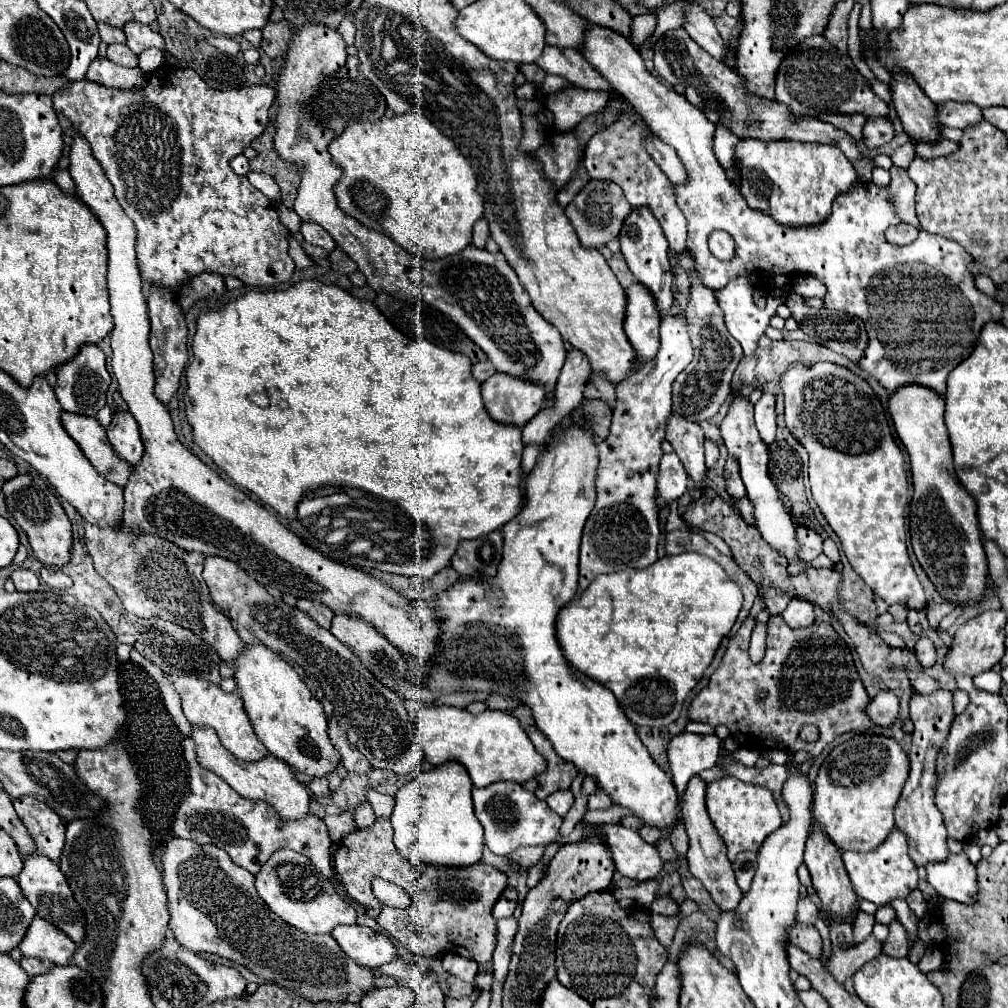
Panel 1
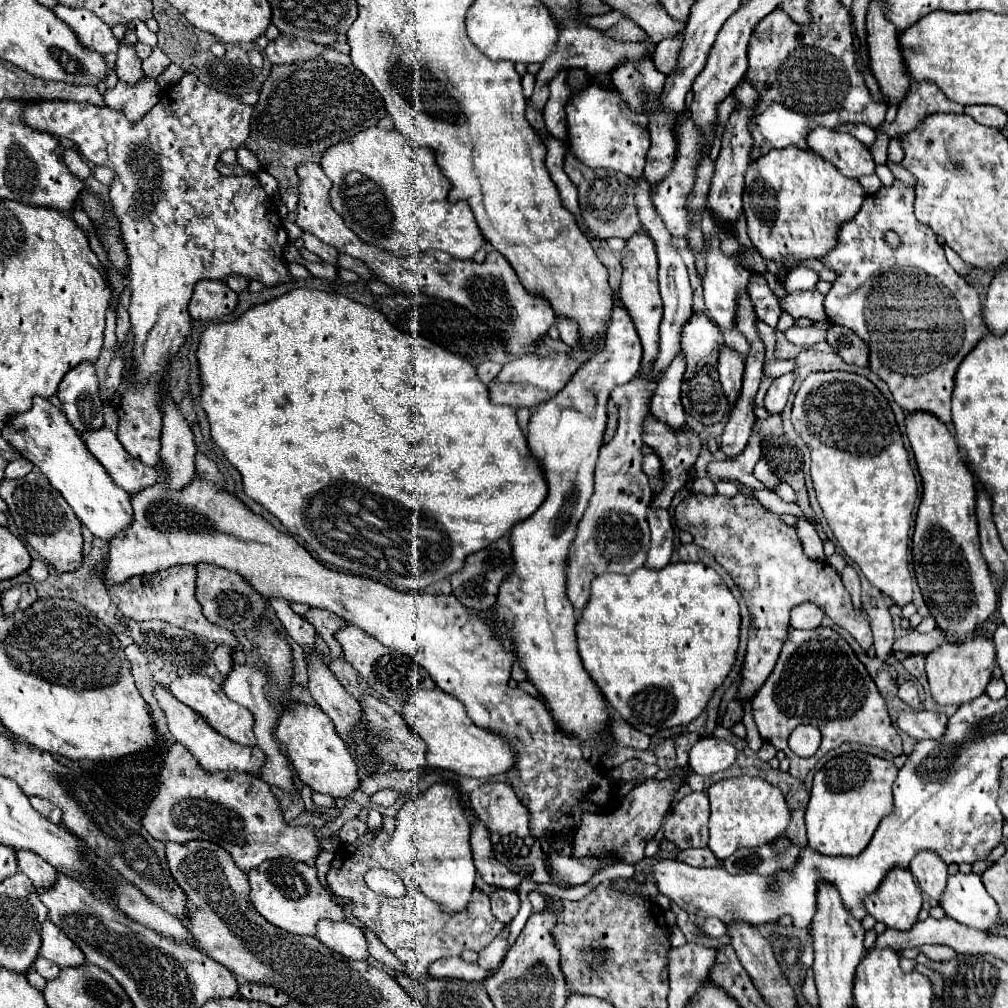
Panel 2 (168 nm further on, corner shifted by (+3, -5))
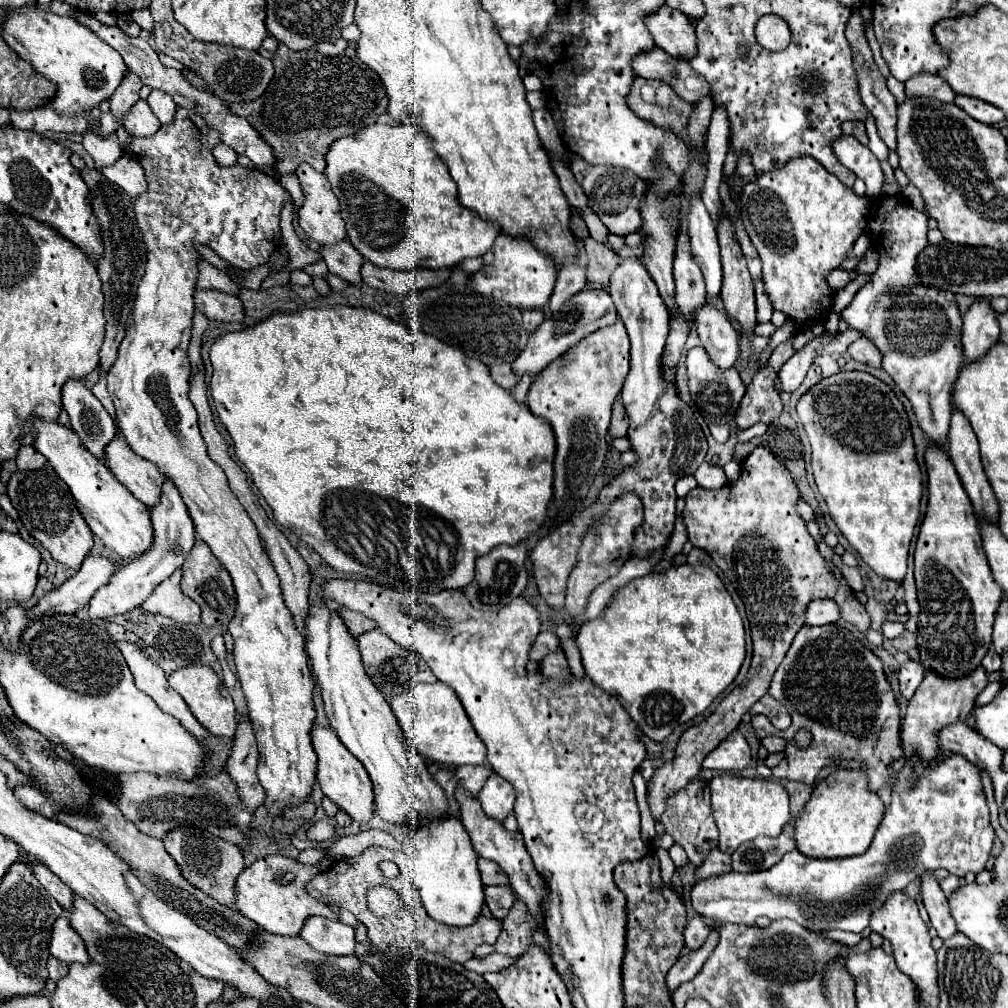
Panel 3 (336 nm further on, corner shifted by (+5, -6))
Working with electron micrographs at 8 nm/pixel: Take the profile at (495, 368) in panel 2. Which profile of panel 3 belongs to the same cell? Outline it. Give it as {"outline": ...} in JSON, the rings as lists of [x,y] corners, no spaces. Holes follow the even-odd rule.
{"outline":[[[495,364],[495,366],[489,366],[489,374],[505,390],[511,390],[517,384],[517,378],[513,378],[513,372],[511,372],[511,364]]]}

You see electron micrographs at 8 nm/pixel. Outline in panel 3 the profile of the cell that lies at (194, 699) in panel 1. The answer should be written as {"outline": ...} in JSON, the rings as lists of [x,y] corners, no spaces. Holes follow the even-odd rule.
{"outline":[[[193,664],[189,668],[181,668],[169,676],[169,686],[181,694],[181,698],[187,702],[195,718],[215,736],[235,738],[237,732],[237,720],[235,720],[235,706],[227,692],[227,688],[219,682],[217,674],[201,664]]]}

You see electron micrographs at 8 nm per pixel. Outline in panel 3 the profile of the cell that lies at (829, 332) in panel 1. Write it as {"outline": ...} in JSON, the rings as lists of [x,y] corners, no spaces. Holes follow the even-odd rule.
{"outline":[[[861,336],[859,340],[855,340],[855,342],[849,346],[847,352],[849,352],[851,358],[855,358],[857,362],[863,362],[863,364],[869,364],[869,366],[875,366],[875,368],[881,366],[881,354],[877,352],[875,344],[873,344],[869,338],[865,338],[865,336]]]}

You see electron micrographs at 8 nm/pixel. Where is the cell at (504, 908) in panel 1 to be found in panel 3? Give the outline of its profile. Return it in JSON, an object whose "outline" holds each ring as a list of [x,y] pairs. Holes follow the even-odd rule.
{"outline":[[[487,886],[485,900],[487,900],[491,914],[499,920],[505,920],[505,916],[509,914],[509,908],[515,902],[515,896],[513,896],[513,890],[509,886],[507,888],[505,886]]]}

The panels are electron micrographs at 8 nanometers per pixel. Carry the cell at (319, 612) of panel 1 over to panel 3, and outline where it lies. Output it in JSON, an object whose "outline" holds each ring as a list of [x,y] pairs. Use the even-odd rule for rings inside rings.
{"outline":[[[341,608],[341,610],[339,610],[339,616],[343,618],[343,622],[345,622],[349,634],[355,636],[355,638],[361,636],[363,632],[375,628],[373,620],[369,620],[367,616],[361,616],[361,614],[357,614],[357,612],[349,612],[347,608]]]}

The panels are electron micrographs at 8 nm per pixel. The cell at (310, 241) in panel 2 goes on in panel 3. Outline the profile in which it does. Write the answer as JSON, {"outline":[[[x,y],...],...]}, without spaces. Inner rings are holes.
{"outline":[[[343,240],[335,246],[321,246],[319,254],[323,256],[331,274],[337,274],[351,284],[361,282],[359,268],[363,264],[363,256],[347,240]]]}

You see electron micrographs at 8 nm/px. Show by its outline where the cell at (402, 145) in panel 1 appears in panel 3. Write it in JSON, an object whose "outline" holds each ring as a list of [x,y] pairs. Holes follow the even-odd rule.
{"outline":[[[373,124],[353,136],[345,136],[329,148],[325,176],[341,204],[347,238],[355,250],[377,266],[393,270],[449,268],[465,258],[483,256],[499,236],[495,222],[485,222],[477,212],[457,202],[457,184],[449,176],[443,160],[431,150],[429,138],[415,124],[383,126]]]}

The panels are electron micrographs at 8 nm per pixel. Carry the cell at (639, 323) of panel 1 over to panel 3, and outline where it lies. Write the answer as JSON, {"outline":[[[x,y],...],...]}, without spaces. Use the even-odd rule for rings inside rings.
{"outline":[[[617,320],[609,328],[601,328],[601,332],[593,332],[593,336],[587,336],[577,344],[577,348],[571,348],[561,360],[555,360],[545,368],[541,376],[537,376],[531,384],[531,390],[527,394],[527,406],[535,416],[541,416],[549,422],[553,434],[555,434],[555,482],[553,482],[553,500],[551,500],[551,522],[555,526],[561,526],[563,522],[571,520],[573,514],[577,514],[589,494],[589,488],[595,480],[595,476],[603,470],[605,454],[609,450],[607,444],[607,428],[611,420],[611,406],[615,402],[615,396],[621,392],[623,380],[629,374],[629,336],[625,330],[625,324]]]}

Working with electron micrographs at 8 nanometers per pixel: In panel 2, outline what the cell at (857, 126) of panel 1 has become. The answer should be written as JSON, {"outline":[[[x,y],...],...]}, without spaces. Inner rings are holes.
{"outline":[[[849,125],[849,133],[853,137],[857,137],[867,147],[871,147],[873,141],[875,141],[875,131],[871,127],[867,127],[867,125]]]}

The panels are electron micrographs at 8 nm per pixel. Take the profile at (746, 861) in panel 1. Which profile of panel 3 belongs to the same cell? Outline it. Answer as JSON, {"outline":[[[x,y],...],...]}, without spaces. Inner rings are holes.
{"outline":[[[785,830],[777,838],[767,838],[767,836],[757,836],[751,842],[741,844],[733,854],[731,854],[731,864],[735,872],[757,872],[757,870],[767,870],[775,866],[785,852],[797,848],[793,832]]]}

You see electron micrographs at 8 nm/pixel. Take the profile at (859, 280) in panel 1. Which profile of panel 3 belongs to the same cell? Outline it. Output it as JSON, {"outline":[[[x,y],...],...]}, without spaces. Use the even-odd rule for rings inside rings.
{"outline":[[[881,196],[879,200],[873,202],[871,218],[867,220],[865,230],[871,236],[873,248],[879,252],[879,266],[871,274],[871,280],[867,280],[857,290],[849,306],[841,312],[841,318],[847,322],[849,328],[859,330],[877,346],[877,350],[883,356],[883,370],[893,378],[899,390],[909,398],[915,420],[921,426],[921,430],[933,442],[945,444],[949,424],[951,424],[951,414],[953,414],[951,392],[963,362],[963,344],[961,344],[963,314],[957,306],[957,296],[953,292],[943,292],[941,288],[933,288],[927,294],[927,288],[919,284],[919,276],[917,276],[919,254],[929,246],[927,216],[923,212],[911,208],[899,196]]]}

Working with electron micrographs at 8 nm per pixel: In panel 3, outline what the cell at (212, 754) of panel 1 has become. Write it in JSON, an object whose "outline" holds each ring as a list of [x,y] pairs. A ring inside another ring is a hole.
{"outline":[[[119,642],[117,644],[121,654],[125,656],[133,676],[135,676],[135,684],[141,692],[145,692],[147,696],[151,696],[159,708],[163,708],[163,712],[171,714],[173,718],[179,720],[179,724],[197,740],[205,742],[211,734],[199,724],[199,720],[189,712],[189,706],[185,704],[185,700],[167,684],[167,678],[163,674],[163,670],[153,664],[137,644],[129,644],[129,642]]]}

